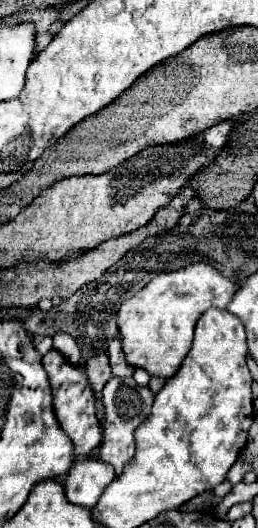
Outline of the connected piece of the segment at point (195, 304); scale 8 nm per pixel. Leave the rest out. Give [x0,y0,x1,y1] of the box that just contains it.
[118,262,236,378]

